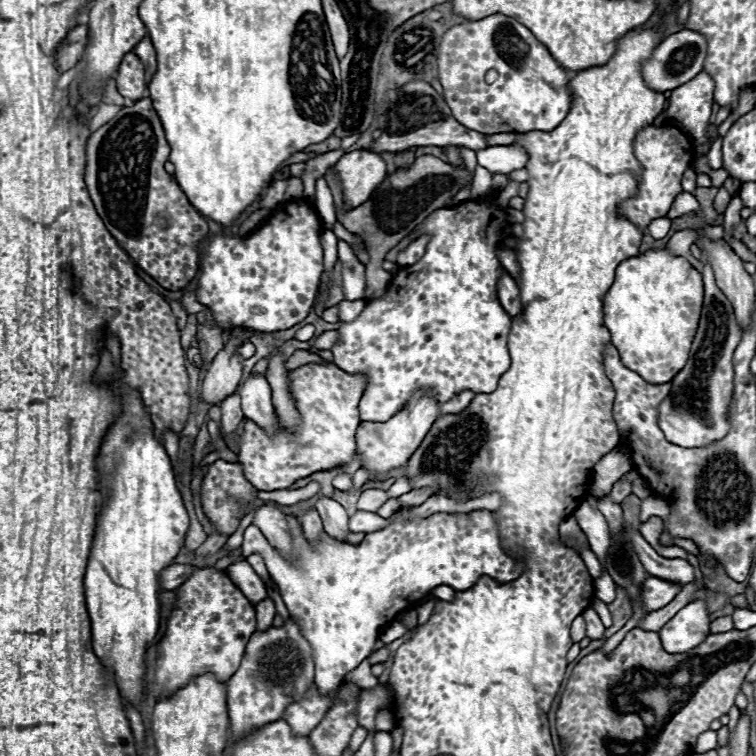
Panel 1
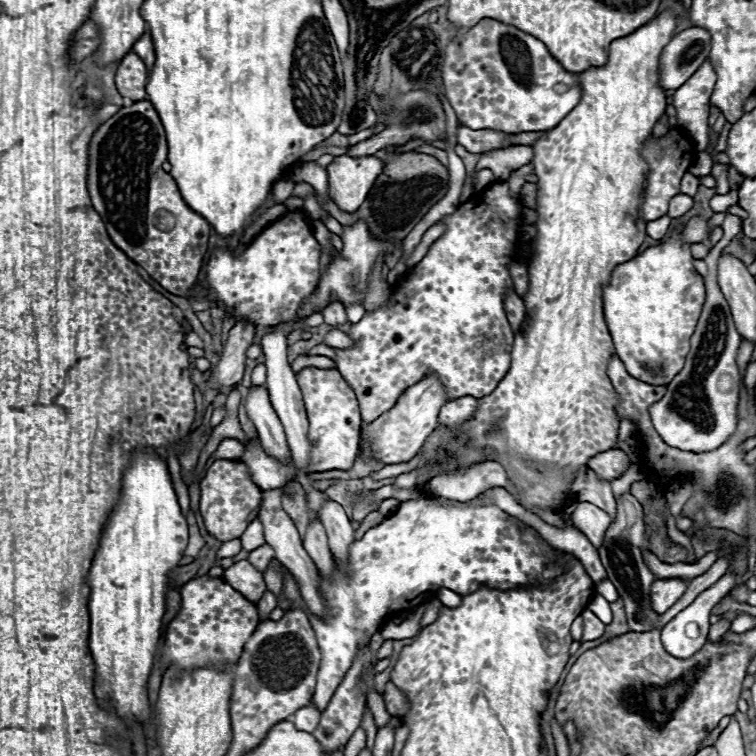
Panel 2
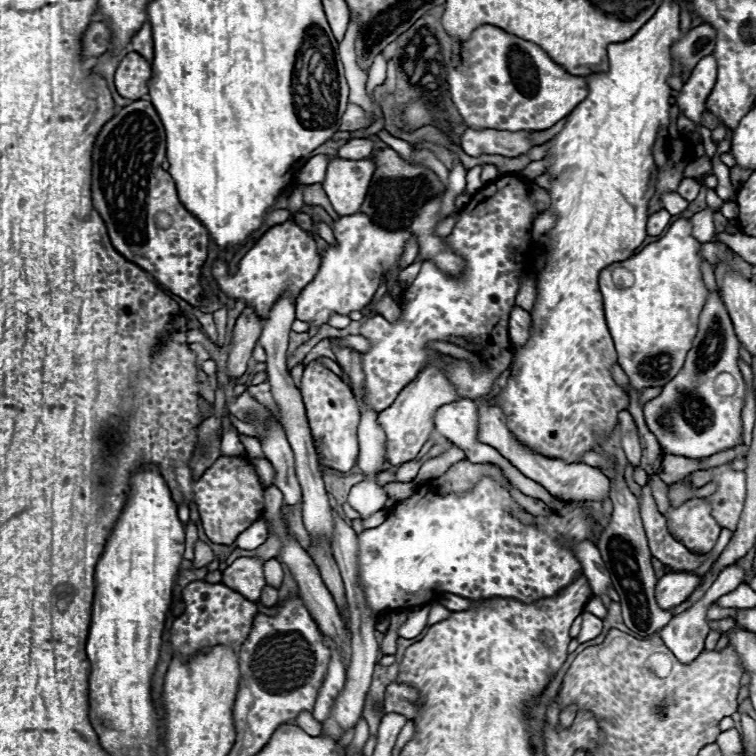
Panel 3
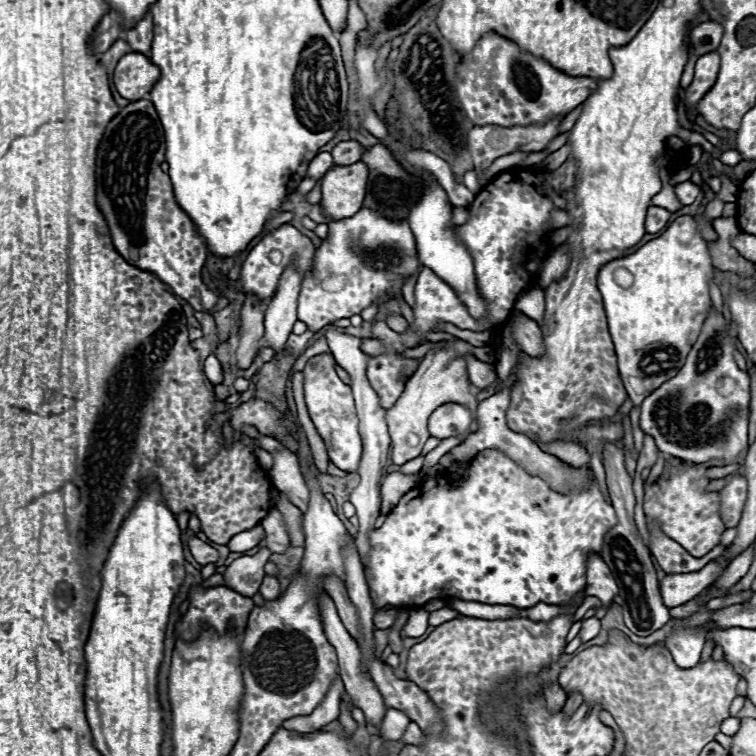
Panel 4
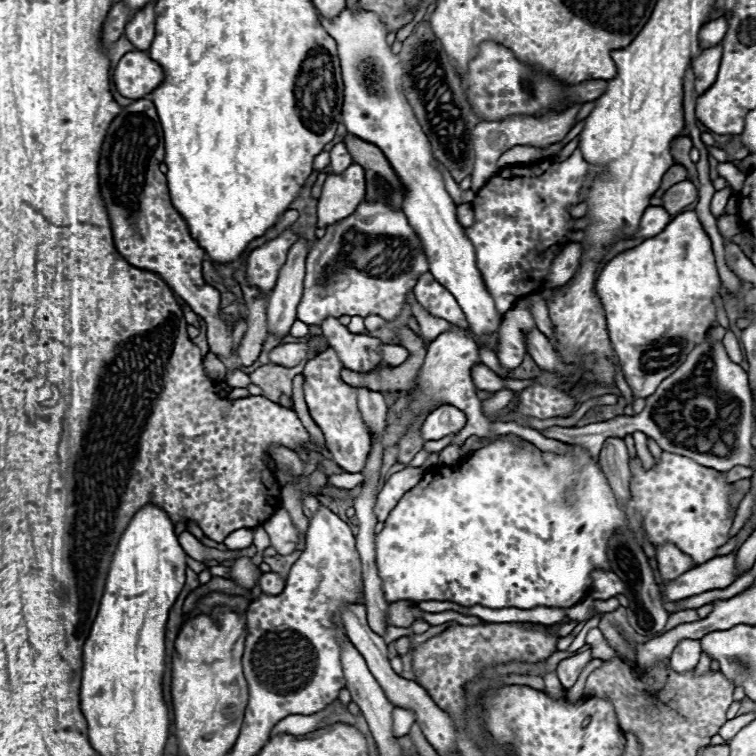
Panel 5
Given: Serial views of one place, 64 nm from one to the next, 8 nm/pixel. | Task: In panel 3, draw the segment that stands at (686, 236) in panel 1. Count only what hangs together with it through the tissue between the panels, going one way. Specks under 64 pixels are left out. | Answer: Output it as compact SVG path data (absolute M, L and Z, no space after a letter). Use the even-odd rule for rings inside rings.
M706 208L706 210L702 210L702 212L698 212L698 214L694 214L692 218L690 218L690 222L692 222L692 236L698 240L698 242L710 242L712 238L714 238L714 234L716 234L716 230L714 230L714 224L712 224L712 214L714 214L716 210L712 210L712 208Z

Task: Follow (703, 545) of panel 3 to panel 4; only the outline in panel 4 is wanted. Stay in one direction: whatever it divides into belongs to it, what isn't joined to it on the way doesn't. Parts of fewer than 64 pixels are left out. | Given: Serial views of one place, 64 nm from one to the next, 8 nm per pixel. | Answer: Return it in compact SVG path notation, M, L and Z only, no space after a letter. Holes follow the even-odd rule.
M702 466L674 470L668 480L658 478L658 482L648 486L644 494L646 516L658 520L662 524L662 532L674 538L696 558L708 554L714 546L718 546L720 536L726 530L726 526L722 526L722 520L718 518L718 492L704 492L710 482L708 478L704 478L704 472L706 468Z

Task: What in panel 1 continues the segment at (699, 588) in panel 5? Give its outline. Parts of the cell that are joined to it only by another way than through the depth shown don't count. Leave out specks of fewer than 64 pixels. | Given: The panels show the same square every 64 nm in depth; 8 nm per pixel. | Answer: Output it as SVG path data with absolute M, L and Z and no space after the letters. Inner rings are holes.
M650 576L644 584L646 584L646 586L644 586L644 588L640 590L640 594L638 594L638 604L640 604L642 608L646 608L648 612L666 606L666 604L672 602L674 596L680 592L680 586L678 586L678 584L672 584L672 582L654 578L654 576Z

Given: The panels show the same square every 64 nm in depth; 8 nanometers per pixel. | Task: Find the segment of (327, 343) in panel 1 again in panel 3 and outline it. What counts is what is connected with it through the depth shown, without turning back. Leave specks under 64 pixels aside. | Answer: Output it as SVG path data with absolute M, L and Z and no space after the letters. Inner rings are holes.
M344 336L344 338L334 338L338 344L342 344L342 346L348 346L348 348L354 348L354 350L358 350L358 352L364 352L364 350L368 350L370 346L368 346L368 342L362 338L362 336Z

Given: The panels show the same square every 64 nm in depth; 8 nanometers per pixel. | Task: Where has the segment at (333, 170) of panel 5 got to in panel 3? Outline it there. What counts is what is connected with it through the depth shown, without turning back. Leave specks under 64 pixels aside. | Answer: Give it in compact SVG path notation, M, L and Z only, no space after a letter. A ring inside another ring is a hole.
M358 138L358 140L350 140L348 144L344 144L338 152L338 158L346 158L346 160L362 160L368 158L372 152L376 150L376 142L370 138Z

